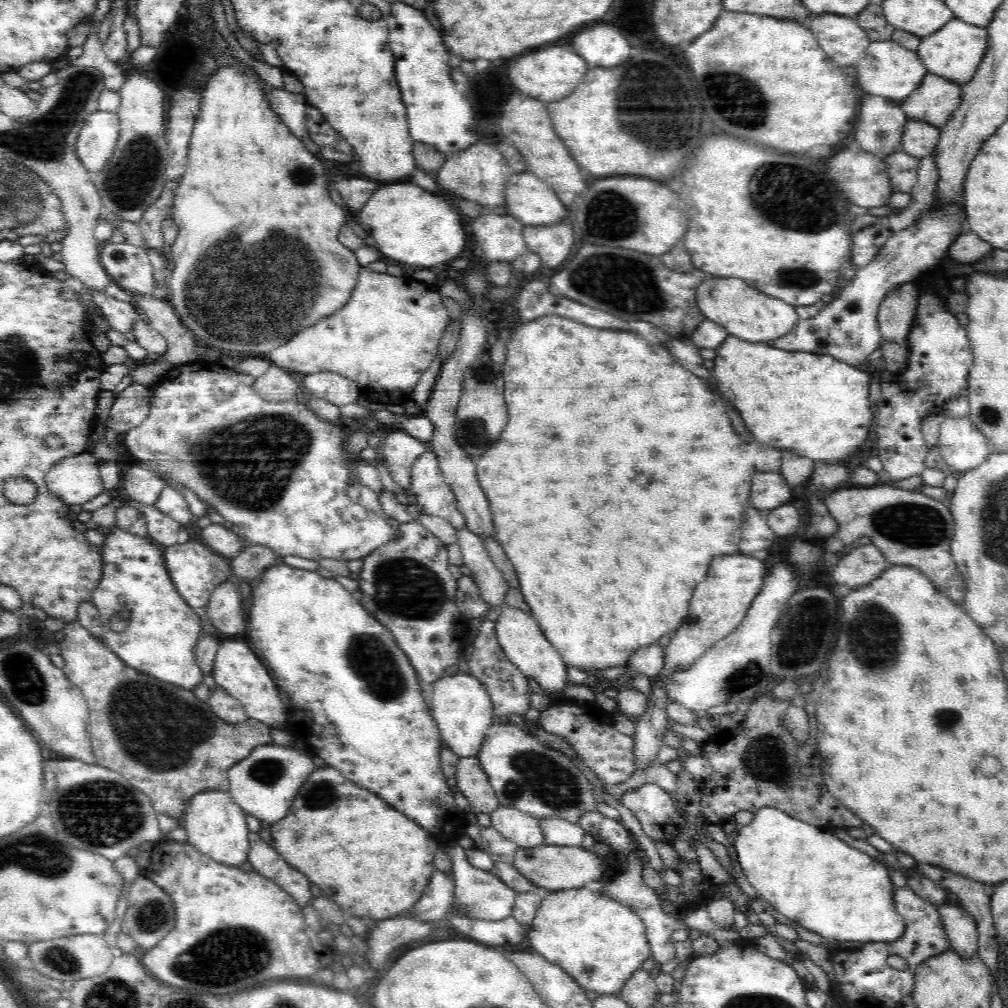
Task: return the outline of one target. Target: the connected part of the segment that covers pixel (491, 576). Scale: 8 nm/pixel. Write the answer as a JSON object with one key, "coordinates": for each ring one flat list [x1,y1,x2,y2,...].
{"coordinates":[[458,529,456,535,457,544,463,556,463,564,466,568,470,568,471,577,478,586,482,600,489,608,504,605,504,596,510,586,502,575,502,571,491,559,484,542,478,535,467,529]]}

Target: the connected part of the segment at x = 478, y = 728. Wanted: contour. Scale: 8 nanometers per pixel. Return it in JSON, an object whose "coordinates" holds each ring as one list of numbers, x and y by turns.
{"coordinates":[[469,673,440,678,432,683,432,715,442,740,459,757,477,756,488,729,494,724,492,701,482,683]]}

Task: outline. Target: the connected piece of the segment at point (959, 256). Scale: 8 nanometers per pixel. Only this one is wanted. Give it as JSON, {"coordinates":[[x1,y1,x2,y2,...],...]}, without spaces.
{"coordinates":[[965,227,950,246,948,256,960,264,968,264,989,256,994,249,994,246,988,246,988,242]]}

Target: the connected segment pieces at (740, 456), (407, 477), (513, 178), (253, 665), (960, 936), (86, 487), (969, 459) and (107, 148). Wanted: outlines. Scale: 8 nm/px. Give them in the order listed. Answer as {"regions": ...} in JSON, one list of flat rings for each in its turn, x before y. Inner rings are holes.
{"regions":[[[548,314,548,316,536,318,536,320,517,326,506,344,506,351,506,359,505,363,502,364,502,370,504,370,503,379,506,382,506,402,508,402,510,420,508,420,502,436,498,438,498,442,486,454,474,459,477,467,477,479,481,490,484,491,488,499,492,513,492,522,494,529,496,529,496,540,504,549,504,552,513,564,514,570,516,570,519,589,523,594,524,602,529,606,529,613,537,621,547,641,551,642,552,646,559,651,560,656,568,668,578,668,578,670,584,673,598,671,602,673,606,668,618,668,618,666,627,668,626,662,628,662,628,658,636,650,642,648,642,646,648,646,648,644,656,644,662,636,672,635,678,630,678,627,683,623,683,620,688,614,692,592,694,592,696,584,706,578,706,572,708,572,710,562,714,560,714,556,738,552,740,530,736,530,736,528,740,528,742,518,744,518,740,512,744,512,748,508,748,500,750,500,751,496,750,482,752,482,752,476,756,472,754,470,754,458,752,456,756,454,756,450,752,446,746,448,746,442,732,430,730,420,728,420,728,414,726,414,726,404,718,396,714,396,710,392,710,388,708,388,708,384,704,380,700,380,698,376,690,374,690,372,686,372,662,346,652,346,644,338,640,338,638,334,622,332,622,330,596,330,596,328,584,326,580,322,572,322,572,319,560,318,556,314]],[[395,431,386,436,379,454,396,484,408,489,411,486,411,471,416,460,428,450,428,444,413,438,404,431]],[[530,170,514,172,508,178,505,188,505,208,508,215,516,217,523,225,532,226,551,225,568,214,568,208,557,198,555,190]],[[242,636,230,637,220,643,211,676,214,677,217,686,242,703,249,718,255,718,275,728,280,728,284,722,290,720,290,718,286,718,286,706,280,700,278,687,270,672,260,662,249,643,242,642]],[[949,902,937,908,951,948,963,959,979,949,979,932,975,918,958,904]],[[80,452,63,458,45,477,47,489,64,504,79,507,103,492,103,479,95,458]],[[969,416,946,419,940,428,937,448,947,472,955,475,977,468,992,454,992,443,972,425]],[[96,110,84,119,75,151,88,172,102,170,112,158,120,129,119,116,115,112]]]}

